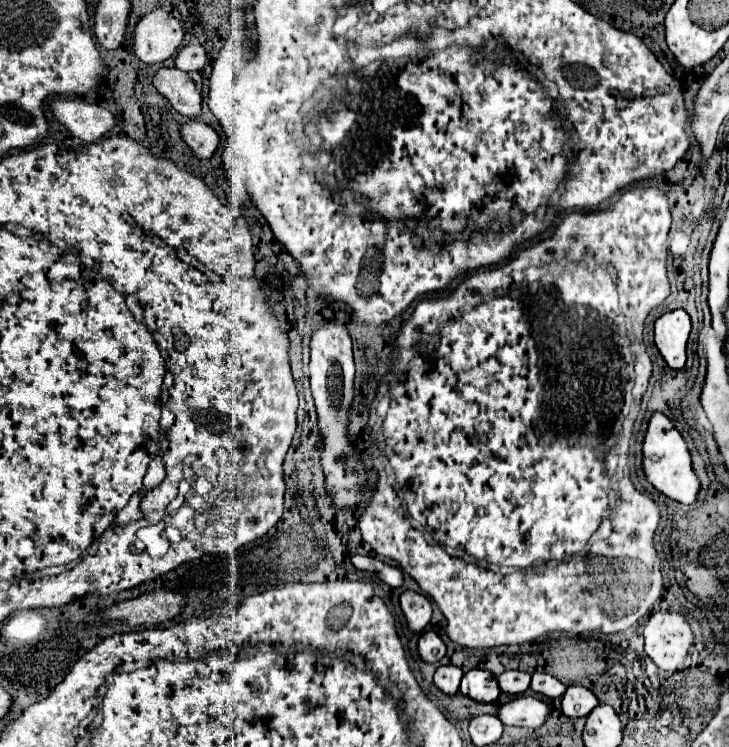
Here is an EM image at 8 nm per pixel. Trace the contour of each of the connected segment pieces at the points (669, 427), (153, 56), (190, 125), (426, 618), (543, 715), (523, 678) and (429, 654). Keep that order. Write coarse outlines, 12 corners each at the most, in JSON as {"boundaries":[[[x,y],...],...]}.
{"boundaries":[[[664,414],[650,418],[642,452],[656,490],[698,500],[688,444]],[[152,10],[134,30],[146,64],[168,60],[184,38],[168,10]],[[190,120],[182,138],[198,158],[212,158],[220,140],[208,124]],[[406,590],[400,596],[410,630],[422,632],[432,616],[424,594]],[[518,696],[500,706],[506,726],[540,728],[548,704],[534,696]],[[510,670],[498,676],[502,692],[522,694],[530,674]],[[438,632],[420,636],[418,652],[424,662],[444,658],[446,646]]]}

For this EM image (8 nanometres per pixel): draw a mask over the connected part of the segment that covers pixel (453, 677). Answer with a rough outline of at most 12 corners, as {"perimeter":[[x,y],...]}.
{"perimeter":[[438,666],[434,684],[456,694],[462,680],[458,666]]}

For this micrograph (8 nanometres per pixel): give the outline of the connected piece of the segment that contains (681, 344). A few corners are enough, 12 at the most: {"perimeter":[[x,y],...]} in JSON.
{"perimeter":[[666,312],[654,342],[672,370],[686,364],[690,316]]}

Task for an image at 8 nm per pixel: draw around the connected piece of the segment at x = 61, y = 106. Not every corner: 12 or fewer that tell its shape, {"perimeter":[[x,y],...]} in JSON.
{"perimeter":[[54,100],[56,118],[84,142],[116,126],[110,110],[84,100]]}

